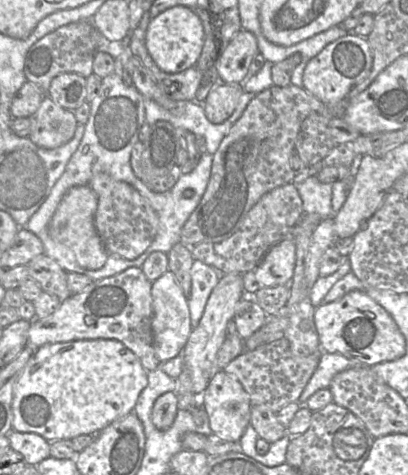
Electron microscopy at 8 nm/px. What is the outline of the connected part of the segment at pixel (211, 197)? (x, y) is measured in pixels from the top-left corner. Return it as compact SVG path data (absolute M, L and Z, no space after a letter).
M293 84L285 87L273 85L256 94L214 153L207 189L199 205L184 224L180 243L193 247L202 242L218 243L232 236L241 227L250 209L264 194L294 180L297 172L291 166L291 154L304 119L312 112L342 116L346 106L347 96L337 104L326 104L304 87Z

